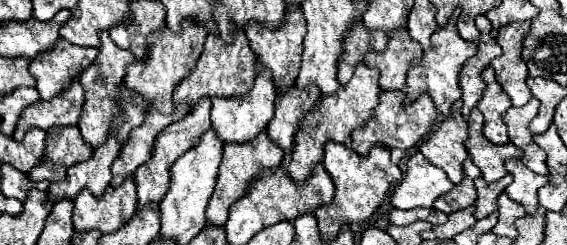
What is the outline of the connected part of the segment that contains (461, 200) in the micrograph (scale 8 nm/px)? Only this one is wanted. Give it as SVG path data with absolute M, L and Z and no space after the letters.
M468 156L464 160L464 180L460 184L456 184L448 194L440 196L434 206L440 206L440 212L452 214L460 208L468 208L474 204L476 200L476 188L474 188L474 178L480 176L480 170L472 164L472 158Z

